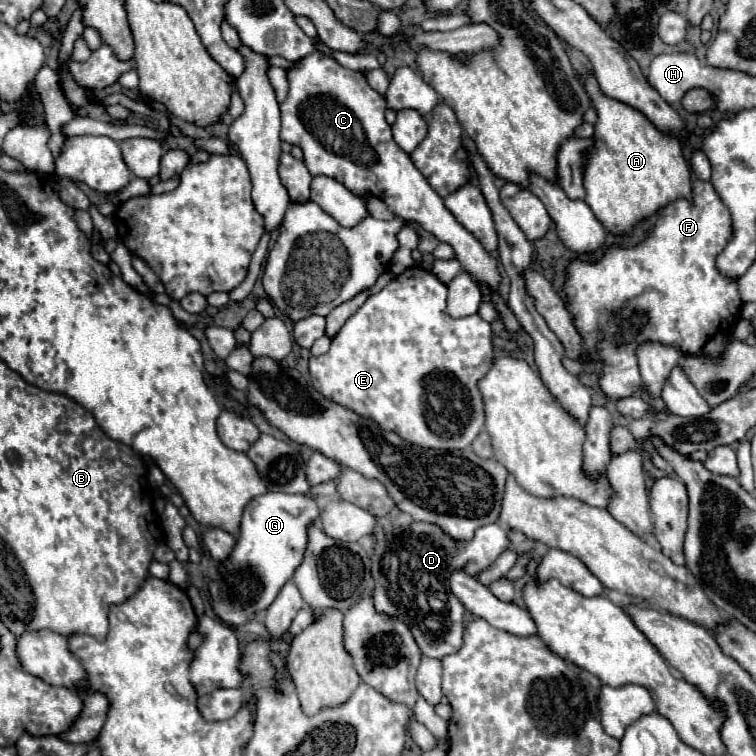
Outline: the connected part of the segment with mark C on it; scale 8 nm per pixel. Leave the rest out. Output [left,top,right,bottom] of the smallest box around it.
[281,51,499,289]

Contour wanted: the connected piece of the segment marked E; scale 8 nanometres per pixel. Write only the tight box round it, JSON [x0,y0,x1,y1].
[311,265,493,451]

